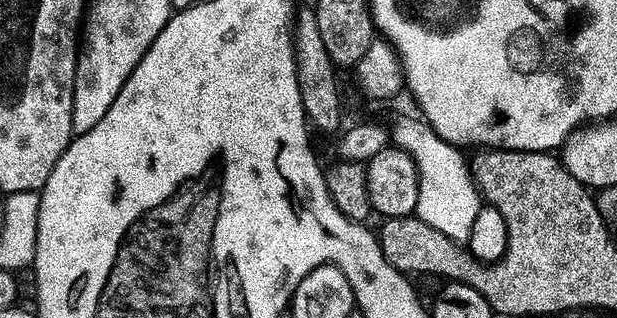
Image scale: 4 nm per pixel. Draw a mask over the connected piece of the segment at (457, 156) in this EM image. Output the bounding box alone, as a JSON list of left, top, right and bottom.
[392,119,484,241]

